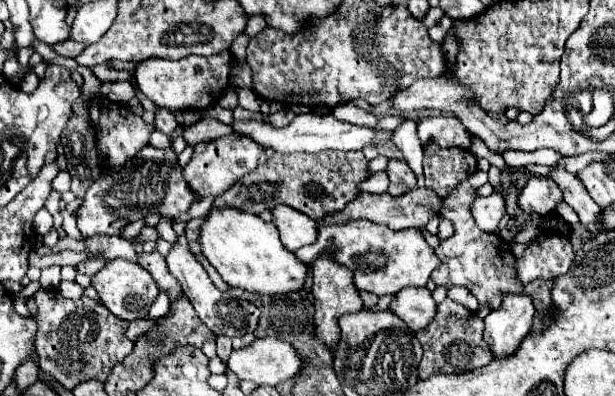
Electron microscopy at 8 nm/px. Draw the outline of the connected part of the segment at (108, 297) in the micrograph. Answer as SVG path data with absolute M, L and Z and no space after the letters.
M117 258L117 260L109 260L93 278L91 278L101 302L119 318L123 320L137 320L137 318L143 318L151 304L155 302L157 294L159 294L159 288L157 284L153 282L153 278L149 276L149 272L139 266L139 264L131 264L129 260L123 260L123 258Z

